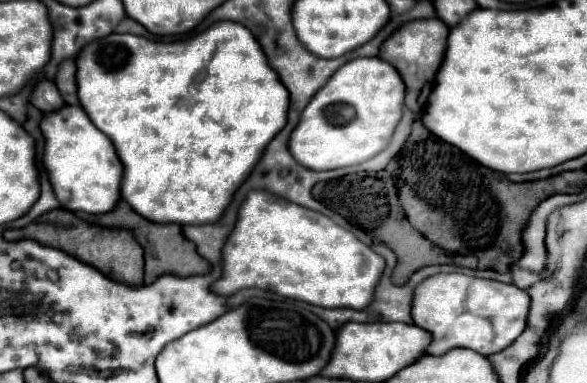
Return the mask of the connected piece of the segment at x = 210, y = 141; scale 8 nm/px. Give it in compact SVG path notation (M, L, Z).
M219 21L211 25L209 29L201 31L195 37L173 41L173 43L161 43L161 41L149 41L139 35L131 33L111 33L107 37L101 37L103 43L89 43L83 47L83 51L77 57L77 87L79 87L79 101L85 113L91 117L91 121L113 141L117 155L121 163L125 163L125 179L121 183L121 197L145 219L153 223L177 223L177 225L205 225L221 219L221 213L229 207L229 201L233 201L233 193L243 185L245 177L253 173L257 161L263 157L265 145L283 129L285 125L285 113L289 111L289 93L285 93L285 85L281 85L281 79L273 69L269 69L269 61L265 61L265 53L261 53L261 45L257 45L257 39L245 29L241 23L233 21Z

